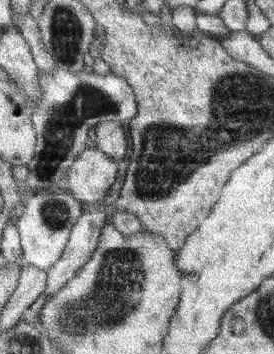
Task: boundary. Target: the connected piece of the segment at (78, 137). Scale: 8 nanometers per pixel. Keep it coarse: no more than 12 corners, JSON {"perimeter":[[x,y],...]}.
{"perimeter":[[110,72],[40,73],[26,196],[64,188],[90,128],[129,127],[131,84]]}

